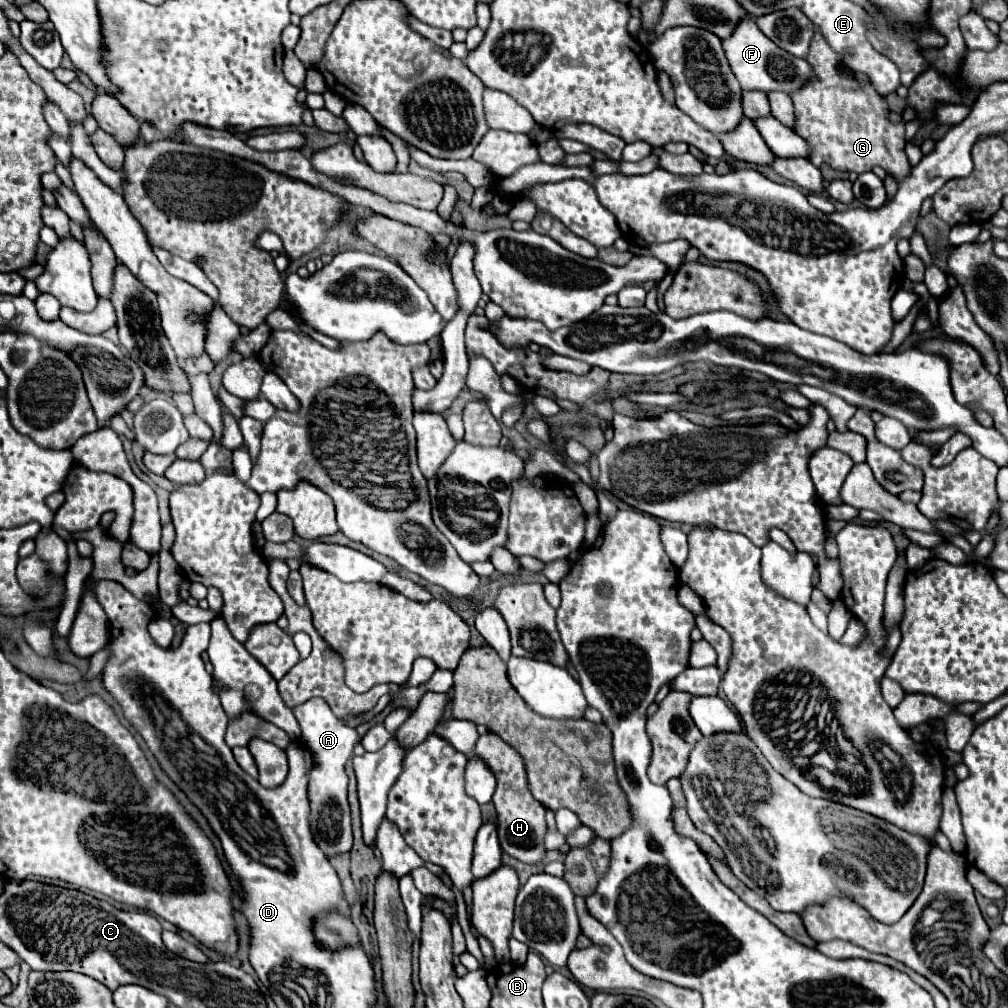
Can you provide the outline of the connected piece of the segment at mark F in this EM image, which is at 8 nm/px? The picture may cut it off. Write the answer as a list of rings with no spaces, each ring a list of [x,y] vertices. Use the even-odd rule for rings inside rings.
[[[743,17],[733,29],[729,39],[723,39],[723,51],[729,61],[729,67],[743,89],[759,89],[759,91],[785,91],[791,93],[805,85],[811,77],[811,67],[805,59],[793,57],[791,53],[779,49],[771,39],[767,39],[751,17]]]

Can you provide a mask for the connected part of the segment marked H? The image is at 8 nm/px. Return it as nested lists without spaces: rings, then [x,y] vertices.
[[[485,733],[477,739],[473,755],[481,759],[497,779],[493,805],[497,809],[497,819],[499,819],[501,849],[523,863],[539,863],[545,855],[543,847],[543,835],[547,827],[545,807],[539,801],[535,801],[527,789],[527,773],[523,769],[523,759],[519,757],[519,753],[515,753],[515,749],[511,749],[511,745],[499,741],[499,737],[495,737],[493,733]]]

